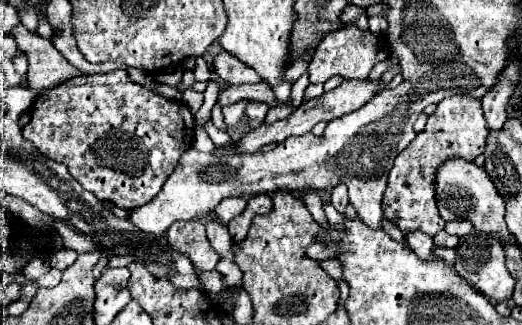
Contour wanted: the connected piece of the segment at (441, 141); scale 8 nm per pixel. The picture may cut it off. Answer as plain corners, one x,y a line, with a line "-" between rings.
460,94
440,102
434,114
430,114
426,128
408,144
408,148
404,148
404,152
400,152
400,156
396,156
382,200
384,218
396,224
402,234
412,234
420,230
428,236
436,236
446,224
440,218
436,206
436,168
444,164
442,160
450,160
452,156
460,156
462,160
476,160
484,152
486,134
488,128
484,124
484,114
478,98

